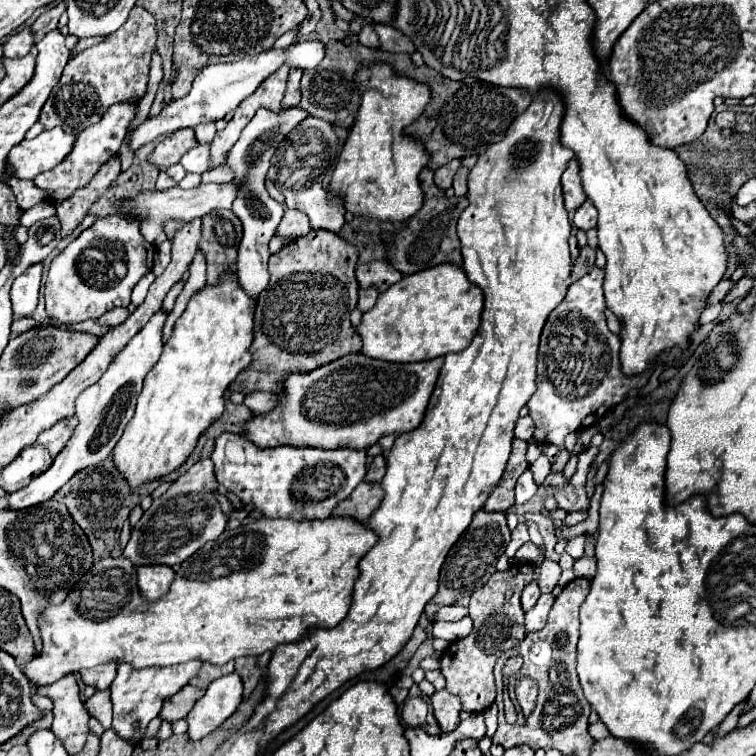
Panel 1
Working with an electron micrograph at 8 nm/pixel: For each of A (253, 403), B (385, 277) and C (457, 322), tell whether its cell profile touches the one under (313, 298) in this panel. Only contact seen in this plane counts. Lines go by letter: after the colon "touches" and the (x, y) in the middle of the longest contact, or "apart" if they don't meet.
A: touches (260, 391)
B: touches (356, 277)
C: touches (360, 338)

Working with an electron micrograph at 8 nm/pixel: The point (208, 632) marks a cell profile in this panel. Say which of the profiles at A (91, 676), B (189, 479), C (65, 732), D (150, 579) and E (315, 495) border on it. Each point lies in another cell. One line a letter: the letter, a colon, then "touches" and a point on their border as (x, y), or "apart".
A: touches (99, 664)
B: touches (204, 545)
C: touches (55, 680)
D: touches (140, 593)
E: touches (297, 520)

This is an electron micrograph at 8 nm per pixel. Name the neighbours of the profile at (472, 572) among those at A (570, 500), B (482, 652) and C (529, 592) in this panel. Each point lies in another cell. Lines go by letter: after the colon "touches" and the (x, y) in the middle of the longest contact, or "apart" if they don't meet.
A: apart
B: touches (483, 584)
C: apart

